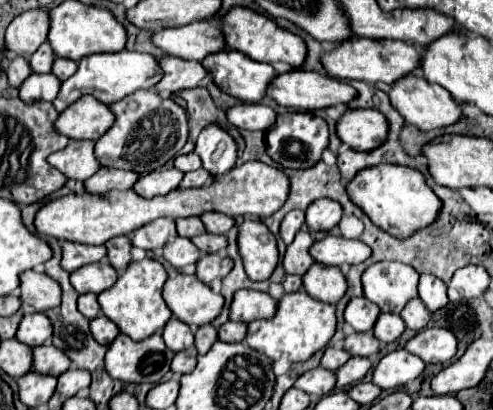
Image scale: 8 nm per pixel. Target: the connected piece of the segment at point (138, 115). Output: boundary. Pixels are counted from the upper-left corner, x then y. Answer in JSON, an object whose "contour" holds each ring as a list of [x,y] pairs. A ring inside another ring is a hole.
{"contour":[[[138,90],[110,106],[116,114],[114,126],[96,140],[96,158],[104,166],[148,174],[172,160],[188,140],[186,110],[172,98],[160,98],[154,90]]]}

